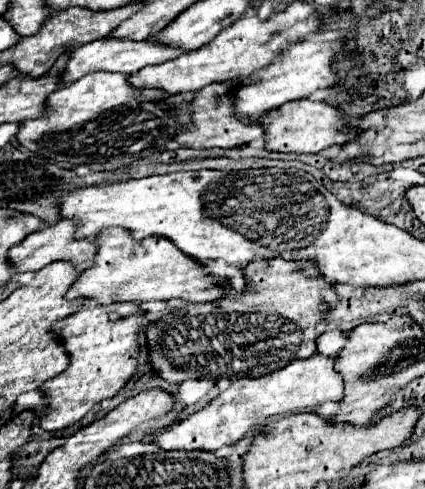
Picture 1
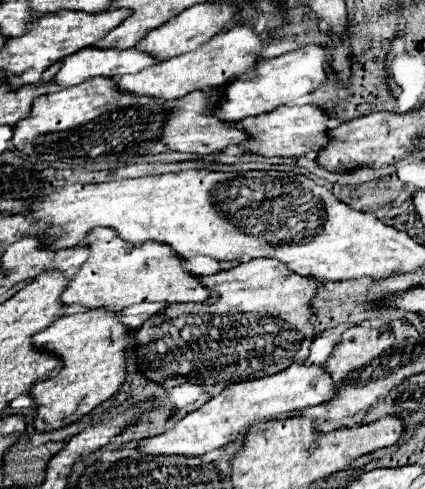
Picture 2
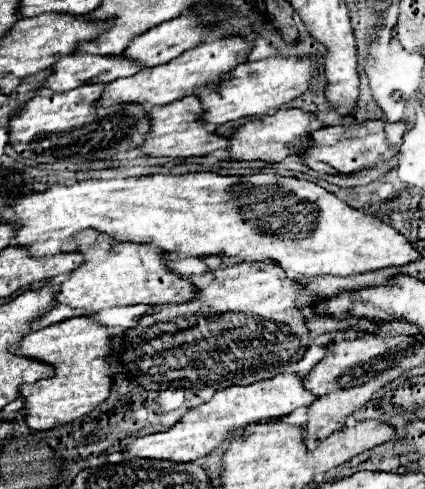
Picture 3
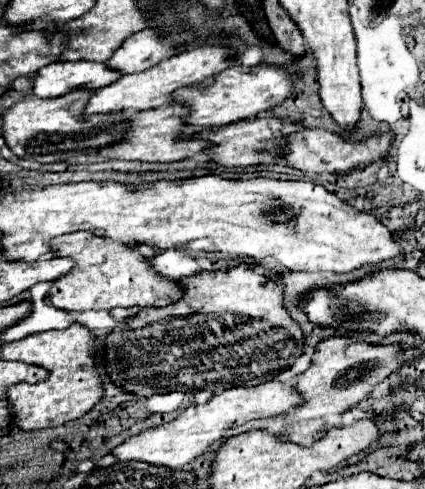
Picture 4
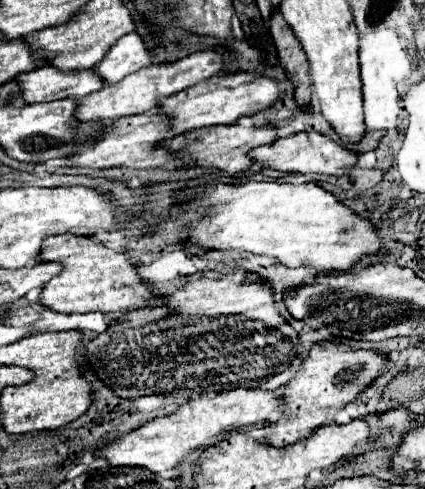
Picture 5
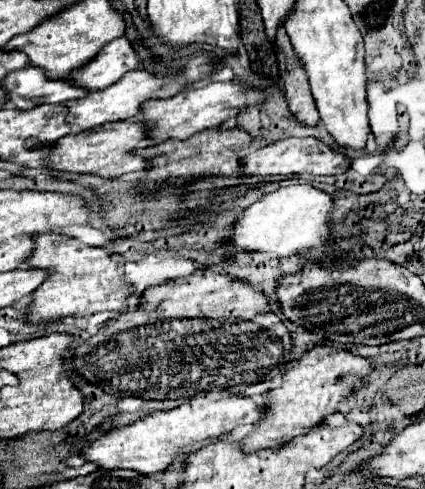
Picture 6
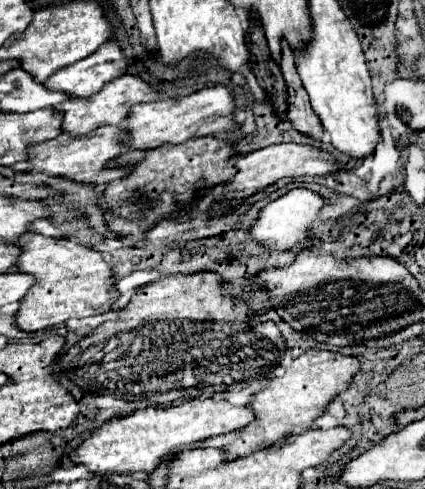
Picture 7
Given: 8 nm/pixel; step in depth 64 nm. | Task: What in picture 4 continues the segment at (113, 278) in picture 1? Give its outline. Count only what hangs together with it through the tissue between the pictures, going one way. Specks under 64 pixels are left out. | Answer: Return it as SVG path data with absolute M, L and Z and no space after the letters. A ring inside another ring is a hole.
M74 232L68 236L58 236L50 242L50 252L74 260L70 272L54 280L52 288L46 294L54 308L68 312L84 312L130 306L168 306L180 300L180 288L176 288L176 282L158 276L152 268L152 262L142 258L138 250L120 244L108 246L102 238L94 236L92 232Z

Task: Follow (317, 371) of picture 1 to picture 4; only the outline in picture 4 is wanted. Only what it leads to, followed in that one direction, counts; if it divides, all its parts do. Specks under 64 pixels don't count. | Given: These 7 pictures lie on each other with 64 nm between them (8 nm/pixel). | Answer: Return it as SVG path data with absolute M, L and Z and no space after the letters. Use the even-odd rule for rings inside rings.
M270 380L254 388L228 388L216 394L206 404L192 404L176 420L168 424L148 428L138 436L130 436L128 440L124 440L120 446L112 450L112 456L120 462L138 460L152 466L164 466L168 470L176 470L190 464L196 456L204 454L210 444L222 438L222 432L230 428L238 428L250 420L268 418L268 416L286 416L296 406L300 406L300 396L296 396L292 388L286 388L278 380Z

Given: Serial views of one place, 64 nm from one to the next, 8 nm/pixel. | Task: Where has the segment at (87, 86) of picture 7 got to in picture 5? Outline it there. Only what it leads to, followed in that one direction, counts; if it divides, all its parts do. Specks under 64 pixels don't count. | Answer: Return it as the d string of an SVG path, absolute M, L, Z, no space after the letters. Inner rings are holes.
M132 32L120 38L94 68L104 84L116 84L120 78L148 64L152 64L152 52L146 48L142 38Z

